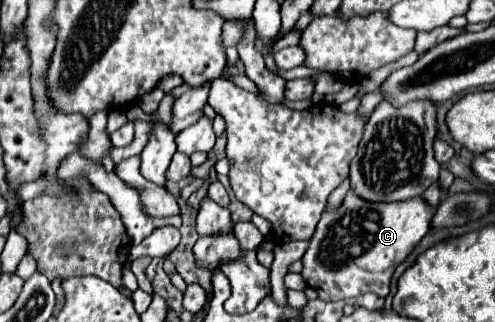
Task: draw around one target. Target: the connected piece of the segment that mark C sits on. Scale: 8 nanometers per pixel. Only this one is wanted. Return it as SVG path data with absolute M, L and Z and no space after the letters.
M349 191L339 209L323 213L303 255L303 279L319 293L321 301L341 301L365 293L387 297L397 265L427 235L433 211L423 197L403 203L369 203Z

